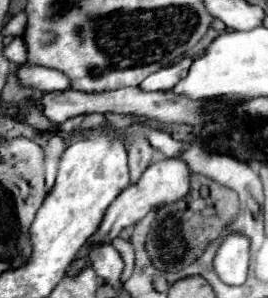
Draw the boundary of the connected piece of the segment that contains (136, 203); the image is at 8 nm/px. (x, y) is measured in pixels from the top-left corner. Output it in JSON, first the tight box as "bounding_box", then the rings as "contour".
{"bounding_box":[67,159,189,277],"contour":[[[161,159],[157,163],[151,163],[151,167],[147,167],[147,171],[141,175],[139,183],[133,183],[129,187],[125,187],[119,197],[109,205],[109,209],[105,211],[103,223],[97,227],[95,235],[91,235],[91,239],[87,239],[87,243],[81,247],[79,257],[75,261],[69,263],[67,267],[67,275],[75,277],[79,275],[79,271],[83,271],[83,267],[89,267],[89,251],[93,245],[101,245],[101,243],[113,243],[115,237],[119,237],[119,233],[127,227],[127,225],[135,225],[137,221],[141,221],[151,209],[155,209],[161,203],[175,203],[179,199],[183,199],[189,191],[189,169],[183,161],[179,159]]]}

